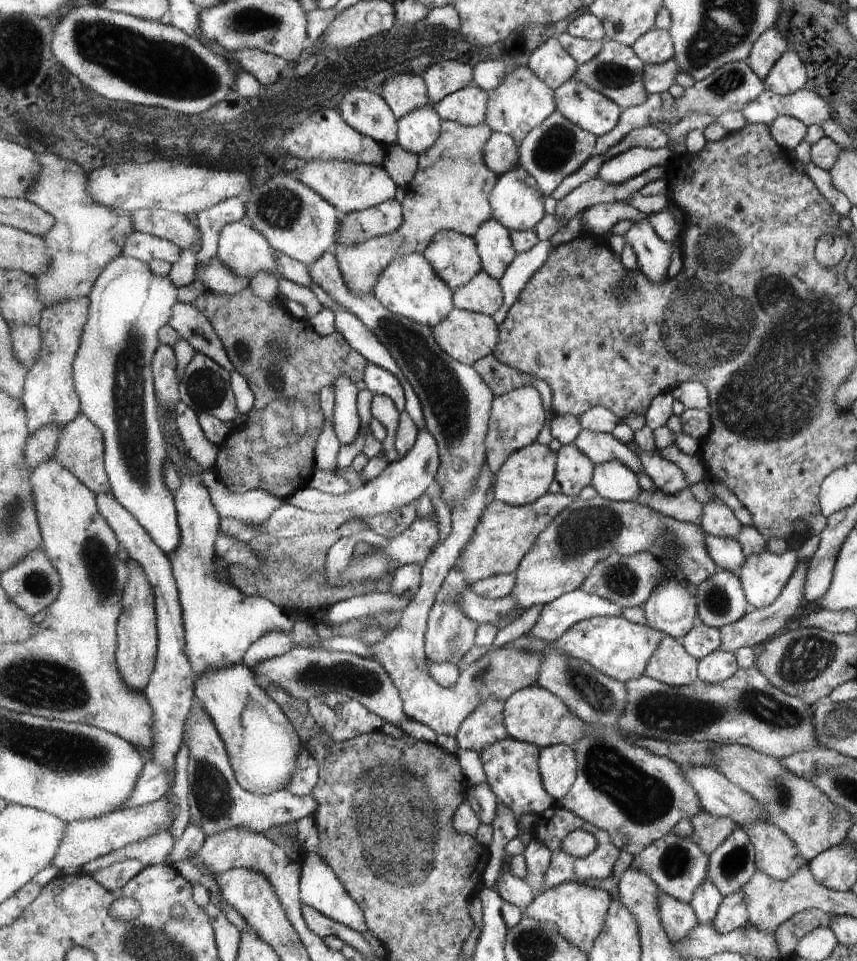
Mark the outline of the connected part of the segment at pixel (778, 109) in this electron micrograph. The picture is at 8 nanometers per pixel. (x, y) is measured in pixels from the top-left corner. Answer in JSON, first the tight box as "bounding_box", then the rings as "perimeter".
{"bounding_box":[741,90,832,127],"perimeter":[[[769,90],[762,91],[755,101],[741,111],[746,125],[769,125],[776,117],[788,115],[799,120],[805,127],[832,120],[828,105],[809,90],[797,90],[794,94],[780,96]]]}

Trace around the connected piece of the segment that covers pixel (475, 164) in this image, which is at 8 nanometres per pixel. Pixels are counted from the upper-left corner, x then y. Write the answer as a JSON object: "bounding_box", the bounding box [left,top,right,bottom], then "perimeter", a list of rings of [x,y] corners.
{"bounding_box":[332,119,500,296],"perimeter":[[[443,119],[441,124],[441,133],[437,143],[418,156],[418,172],[415,174],[415,179],[406,187],[406,195],[401,203],[404,213],[401,228],[394,234],[374,237],[361,243],[351,245],[337,243],[332,249],[347,287],[357,296],[374,295],[374,287],[383,270],[394,259],[408,253],[424,253],[431,240],[439,232],[456,231],[469,237],[475,237],[482,226],[494,218],[490,199],[500,177],[487,166],[484,158],[485,146],[494,131],[485,122],[469,127],[456,121]]]}

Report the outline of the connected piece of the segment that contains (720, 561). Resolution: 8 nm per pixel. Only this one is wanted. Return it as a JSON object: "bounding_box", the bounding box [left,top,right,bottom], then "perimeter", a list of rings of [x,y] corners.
{"bounding_box":[704,534,744,575],"perimeter":[[[704,534],[704,547],[713,562],[717,564],[717,568],[738,575],[744,557],[735,539],[730,537],[716,538]]]}

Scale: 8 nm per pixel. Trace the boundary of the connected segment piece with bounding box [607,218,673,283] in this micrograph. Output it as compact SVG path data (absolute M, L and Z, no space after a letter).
M648 218L640 222L630 222L625 235L613 235L607 244L619 256L630 245L637 254L640 270L653 283L663 283L666 280L672 262L672 246L658 238Z

